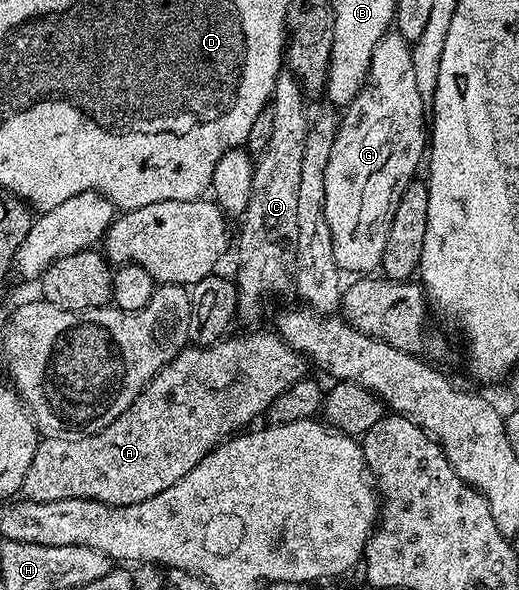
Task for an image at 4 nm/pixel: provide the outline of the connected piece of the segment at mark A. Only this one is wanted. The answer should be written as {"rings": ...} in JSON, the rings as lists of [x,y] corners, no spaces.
{"rings":[[[245,331],[242,337],[226,336],[208,347],[186,347],[171,363],[154,375],[151,383],[107,427],[88,435],[58,435],[38,440],[35,459],[27,467],[21,493],[31,501],[55,499],[91,499],[108,505],[143,503],[159,491],[167,491],[171,483],[179,483],[222,441],[252,426],[257,416],[268,414],[271,403],[297,381],[306,376],[307,361],[293,352],[276,332]]]}

